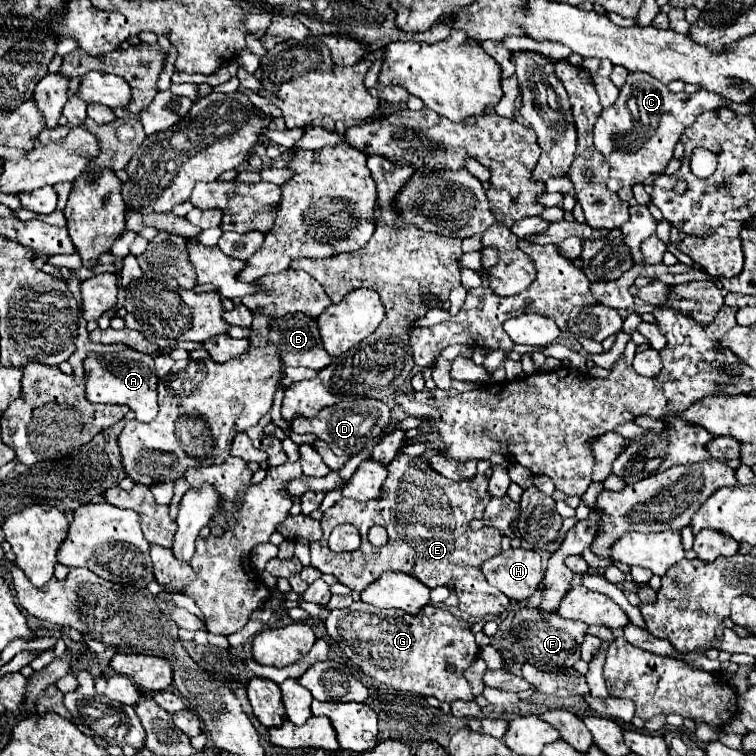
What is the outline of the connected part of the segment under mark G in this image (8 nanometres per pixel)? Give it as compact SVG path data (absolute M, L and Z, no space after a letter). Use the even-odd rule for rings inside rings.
M353 602L349 608L331 610L325 626L337 646L361 666L367 676L389 688L435 696L441 702L475 698L469 682L463 678L463 670L479 656L479 646L469 628L471 624L455 618L449 610L427 606L423 614L411 616L403 610L379 610L365 602ZM449 664L457 668L455 674L447 672Z

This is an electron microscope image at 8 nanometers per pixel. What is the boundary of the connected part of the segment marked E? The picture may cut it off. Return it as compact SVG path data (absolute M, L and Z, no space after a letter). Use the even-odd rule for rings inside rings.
M397 454L391 464L387 464L389 476L381 488L387 502L343 502L343 498L325 510L321 520L323 538L311 542L311 564L323 574L335 576L341 584L351 590L363 592L373 584L383 572L405 572L427 584L429 588L455 582L455 592L459 596L459 610L475 618L499 616L509 608L509 598L501 592L493 592L481 572L481 564L501 552L501 534L495 528L471 530L469 522L481 518L485 506L491 500L487 490L489 478L475 474L467 480L447 480L443 474L435 472L429 466L429 460L423 456ZM349 522L359 528L363 544L355 552L335 554L327 546L329 532L337 526ZM379 524L387 530L389 542L383 548L371 546L367 540L367 530Z

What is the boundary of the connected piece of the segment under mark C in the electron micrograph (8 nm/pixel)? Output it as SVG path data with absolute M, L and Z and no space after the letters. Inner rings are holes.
M631 72L619 90L617 102L601 112L593 130L595 148L607 158L611 166L607 188L617 192L625 186L631 188L641 184L653 174L663 174L669 160L673 158L675 144L685 134L685 128L689 128L699 118L699 114L703 114L703 108L717 106L723 106L723 102L713 92L699 90L695 94L675 94L657 78Z

